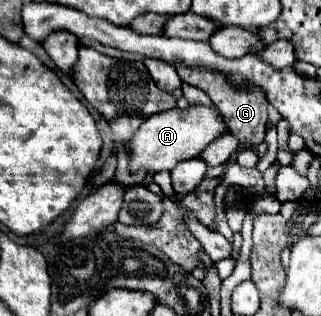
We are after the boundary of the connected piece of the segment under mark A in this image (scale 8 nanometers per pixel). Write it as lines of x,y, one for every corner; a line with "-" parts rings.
175,107
169,111
149,115
139,125
135,135
129,141
125,141
129,169
131,171
147,169
147,173
157,173
161,169
171,171
179,161
197,157
205,149
205,145
209,145
223,131
225,123
215,107
189,107
185,111

